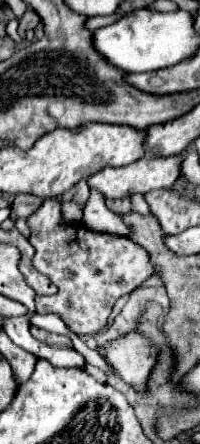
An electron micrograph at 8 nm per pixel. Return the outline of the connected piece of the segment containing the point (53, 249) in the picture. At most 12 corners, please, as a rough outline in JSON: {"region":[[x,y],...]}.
{"region":[[57,200],[27,218],[35,298],[77,336],[157,274],[143,246],[67,222]]}

